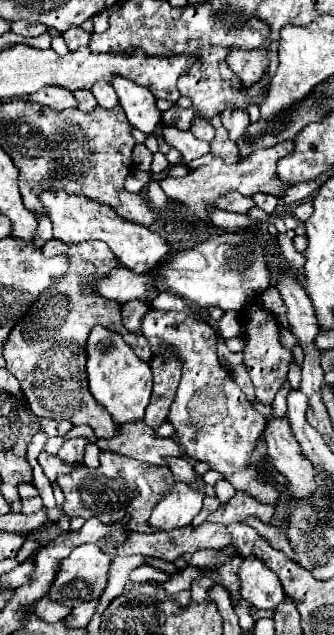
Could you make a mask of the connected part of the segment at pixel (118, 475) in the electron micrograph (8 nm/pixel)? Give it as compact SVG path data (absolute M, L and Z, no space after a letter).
M102 453L100 467L78 467L68 475L58 477L58 485L64 491L64 505L62 511L72 517L98 517L104 523L120 519L124 515L130 515L128 527L138 533L150 533L150 527L146 525L146 519L150 517L154 505L170 491L170 487L176 485L174 475L168 467L156 467L148 463L138 463L136 459L118 455L118 453Z

